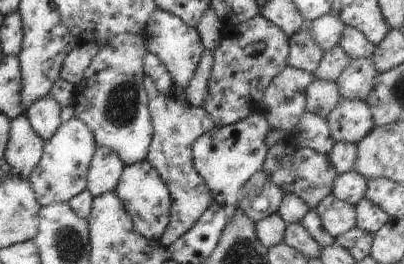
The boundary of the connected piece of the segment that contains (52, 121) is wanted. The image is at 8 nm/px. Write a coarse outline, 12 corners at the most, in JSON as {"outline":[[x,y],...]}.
{"outline":[[50,96],[24,115],[32,130],[50,140],[64,120]]}

